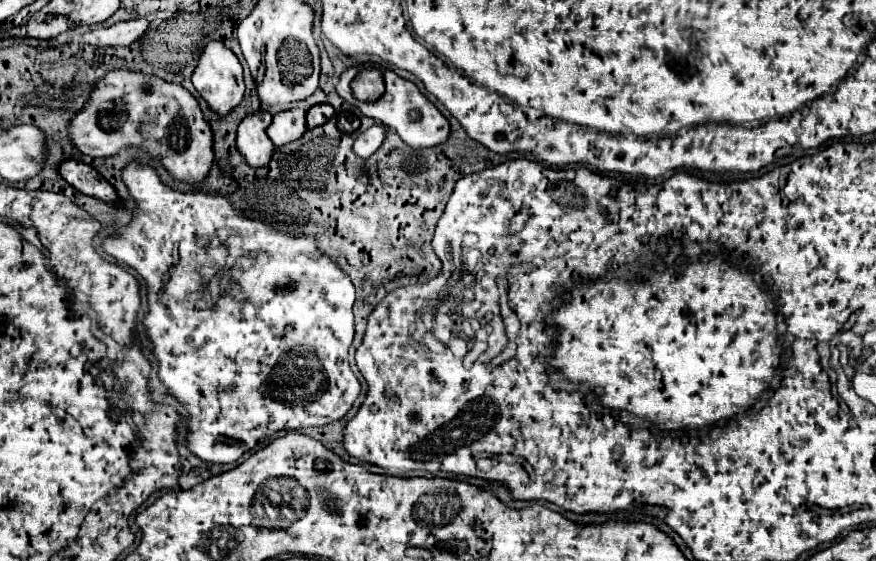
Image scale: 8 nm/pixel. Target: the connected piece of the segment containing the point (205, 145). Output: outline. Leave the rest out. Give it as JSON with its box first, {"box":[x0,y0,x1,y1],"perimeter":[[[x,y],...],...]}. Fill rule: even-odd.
{"box":[70,69,214,183],"perimeter":[[[118,69],[110,71],[106,77],[96,81],[90,99],[86,101],[82,111],[78,111],[76,117],[70,121],[70,143],[80,153],[90,157],[108,157],[124,147],[146,149],[152,157],[162,161],[162,165],[168,169],[168,173],[174,179],[188,183],[202,181],[208,175],[214,159],[210,125],[204,121],[198,101],[188,89],[184,89],[178,83],[166,83],[156,75],[142,75],[142,73],[118,71]]]}

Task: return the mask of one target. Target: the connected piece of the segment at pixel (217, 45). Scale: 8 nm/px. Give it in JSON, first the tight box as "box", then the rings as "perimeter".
{"box":[192,41,244,115],"perimeter":[[[210,41],[208,47],[204,47],[200,61],[192,73],[192,83],[196,91],[206,99],[206,103],[218,113],[228,115],[244,97],[244,79],[242,79],[242,65],[232,49],[228,49],[222,41]]]}

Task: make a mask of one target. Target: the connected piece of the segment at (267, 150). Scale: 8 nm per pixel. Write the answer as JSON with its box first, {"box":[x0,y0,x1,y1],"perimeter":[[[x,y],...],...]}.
{"box":[236,109,274,167],"perimeter":[[[260,109],[244,117],[238,125],[236,145],[252,167],[264,167],[270,163],[270,157],[274,151],[274,145],[266,135],[266,127],[270,125],[270,121],[272,121],[272,115]]]}

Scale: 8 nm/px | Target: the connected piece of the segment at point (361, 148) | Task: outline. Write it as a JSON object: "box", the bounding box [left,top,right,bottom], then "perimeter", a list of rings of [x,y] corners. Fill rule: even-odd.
{"box":[352,123,386,159],"perimeter":[[[376,123],[376,125],[372,125],[368,131],[364,131],[364,133],[354,141],[352,151],[354,151],[358,157],[366,159],[366,157],[370,157],[370,155],[374,155],[374,153],[378,151],[378,147],[380,147],[382,141],[384,141],[384,135],[386,135],[384,125]]]}

